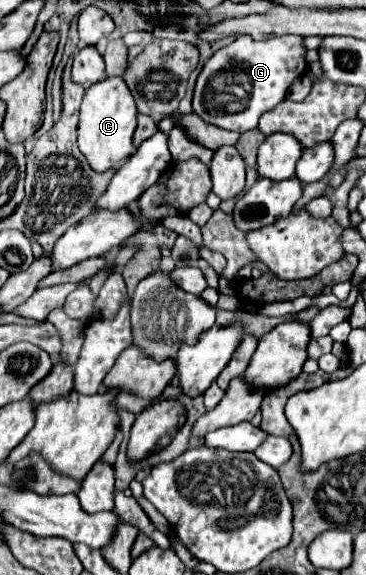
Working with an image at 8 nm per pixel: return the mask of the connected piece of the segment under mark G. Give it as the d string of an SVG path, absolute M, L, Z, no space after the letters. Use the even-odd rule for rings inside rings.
M239 35L233 43L221 47L201 69L195 85L193 111L221 129L249 131L255 129L265 111L275 109L285 97L295 79L307 73L303 45L305 37L281 35L267 41L255 41L249 35Z

